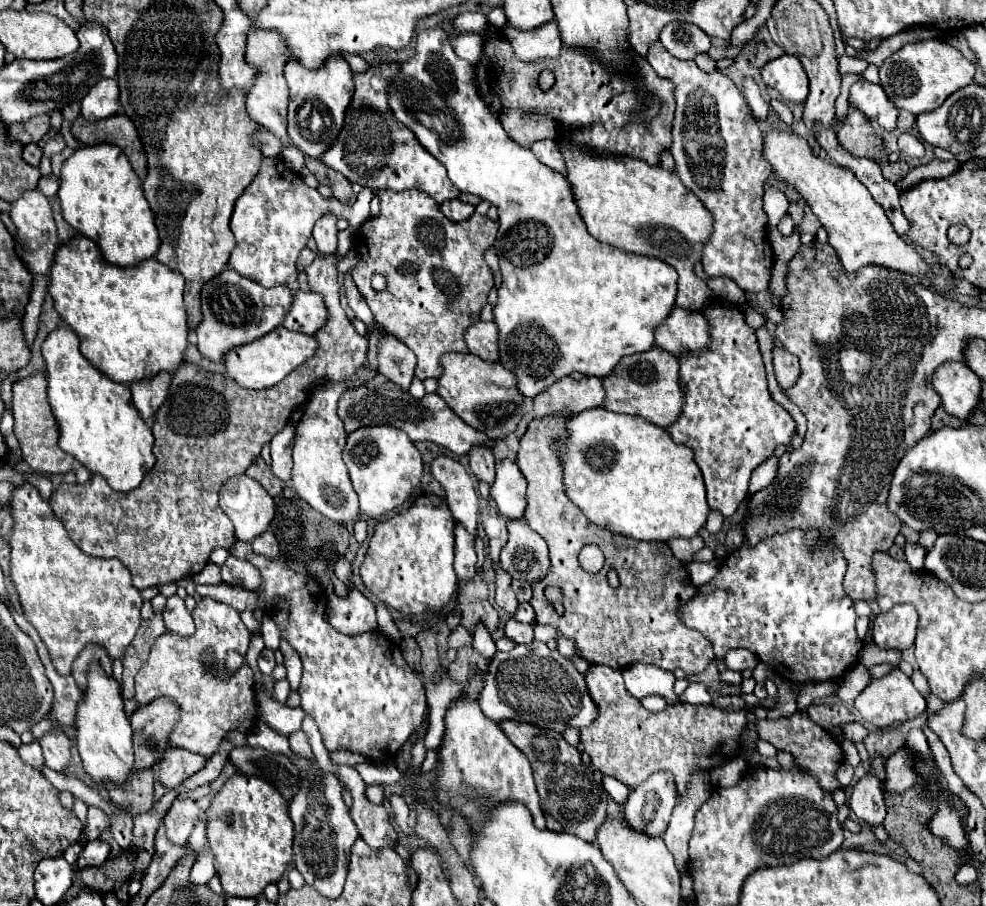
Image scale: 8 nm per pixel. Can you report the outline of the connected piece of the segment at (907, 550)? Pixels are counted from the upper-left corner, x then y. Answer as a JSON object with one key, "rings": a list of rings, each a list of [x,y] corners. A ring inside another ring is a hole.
{"rings":[[[906,542],[904,547],[905,560],[910,564],[914,572],[922,571],[924,569],[924,562],[926,558],[926,551],[923,547],[915,547],[917,543]]]}

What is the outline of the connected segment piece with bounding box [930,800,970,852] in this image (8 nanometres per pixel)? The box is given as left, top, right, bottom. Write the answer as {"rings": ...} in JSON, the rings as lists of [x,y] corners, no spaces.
{"rings":[[[944,800],[938,802],[938,810],[930,822],[930,830],[932,830],[932,834],[938,834],[940,838],[944,838],[958,852],[962,852],[966,846],[970,846],[970,842],[964,834],[964,828],[960,824],[958,812],[952,810]]]}

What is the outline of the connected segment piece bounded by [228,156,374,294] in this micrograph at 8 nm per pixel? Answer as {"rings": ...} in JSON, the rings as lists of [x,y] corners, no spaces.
{"rings":[[[282,156],[280,158],[262,158],[260,172],[244,194],[236,200],[230,228],[236,236],[236,248],[230,254],[228,266],[238,274],[272,288],[276,284],[288,284],[290,290],[298,292],[298,270],[296,258],[312,236],[312,228],[322,214],[334,214],[336,218],[346,218],[352,230],[358,230],[370,218],[370,202],[374,192],[362,188],[356,204],[346,206],[336,198],[324,198],[318,190],[308,188],[300,174],[290,170]]]}

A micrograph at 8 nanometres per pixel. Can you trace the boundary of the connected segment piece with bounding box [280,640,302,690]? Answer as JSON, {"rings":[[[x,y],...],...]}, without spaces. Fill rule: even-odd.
{"rings":[[[286,640],[280,642],[280,650],[282,650],[282,654],[284,654],[286,680],[290,682],[290,688],[296,690],[298,684],[300,684],[300,678],[302,678],[302,662],[300,662],[300,656],[298,656],[298,652],[296,652]]]}

